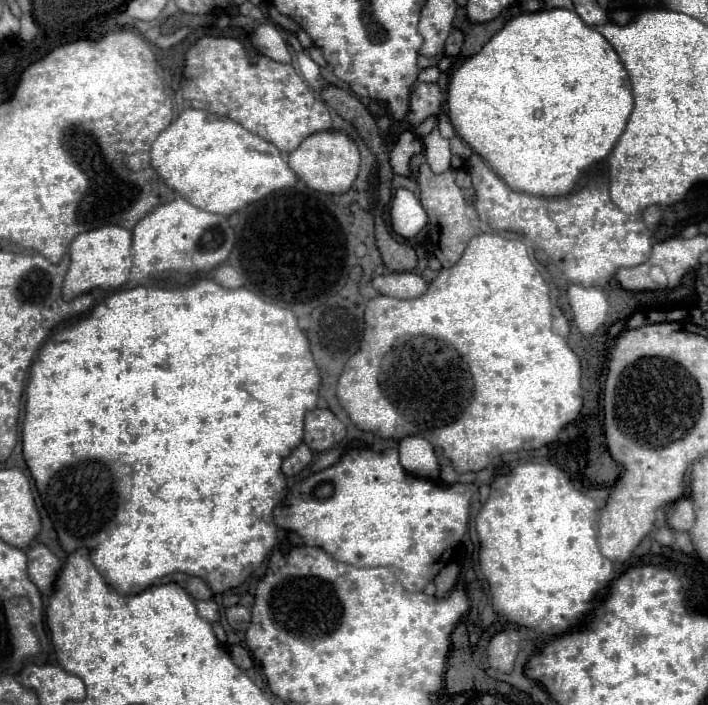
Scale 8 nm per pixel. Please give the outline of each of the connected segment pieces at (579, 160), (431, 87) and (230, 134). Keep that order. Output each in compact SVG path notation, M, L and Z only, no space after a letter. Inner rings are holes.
M551 9L542 10L531 13L523 13L519 17L513 17L511 21L505 23L505 27L501 31L497 31L489 43L483 45L483 49L473 55L471 59L467 59L459 69L454 68L450 75L449 87L447 89L446 106L448 117L452 123L458 136L468 145L471 145L472 150L481 155L491 169L515 191L521 193L531 193L531 195L539 195L539 197L561 197L567 195L573 190L577 184L577 179L585 173L585 169L595 163L605 159L613 145L617 143L619 135L623 133L627 119L633 111L633 95L631 95L631 85L627 79L627 71L623 69L623 79L621 79L621 69L623 63L619 61L615 49L611 47L611 43L593 27L589 27L575 11L569 9ZM569 55L591 55L595 61L593 63L567 63Z
M415 83L415 89L411 93L411 107L409 107L407 121L411 125L419 125L431 115L437 117L441 113L443 101L445 97L437 83Z
M185 109L151 147L151 167L185 201L229 217L265 195L297 183L297 175L273 143L227 117L203 117L203 113Z

